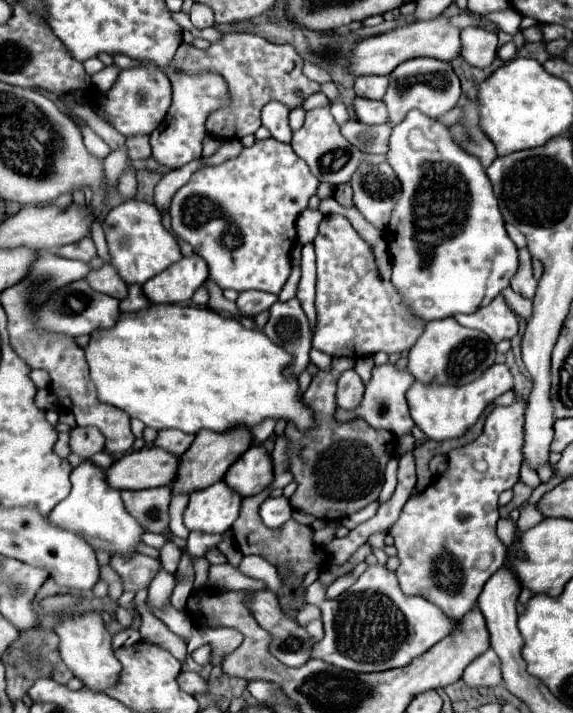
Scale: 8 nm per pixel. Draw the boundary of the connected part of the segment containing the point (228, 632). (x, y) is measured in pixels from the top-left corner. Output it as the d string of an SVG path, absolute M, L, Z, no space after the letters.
M194 628L192 640L187 644L187 653L192 654L202 644L212 646L212 664L218 666L226 654L238 648L242 642L242 634L232 628Z

